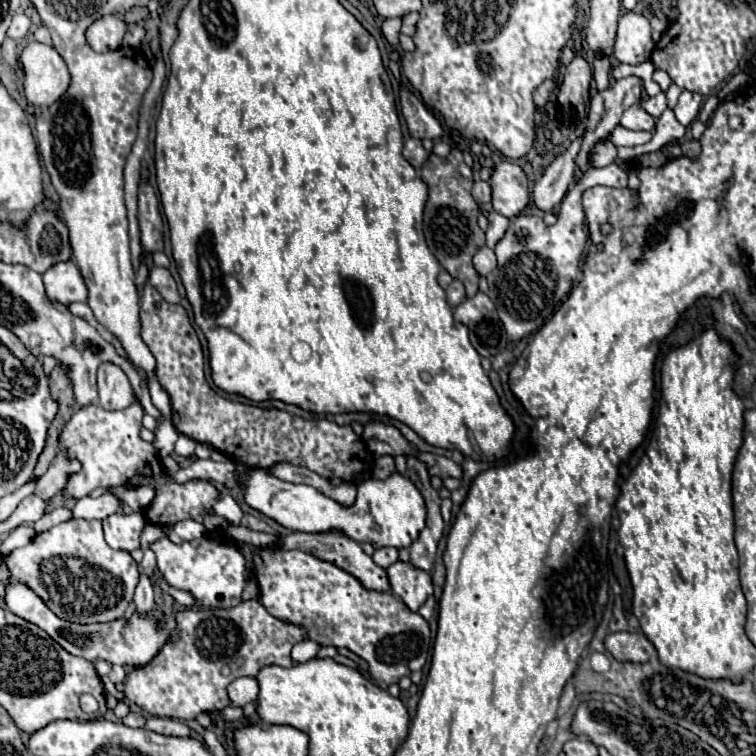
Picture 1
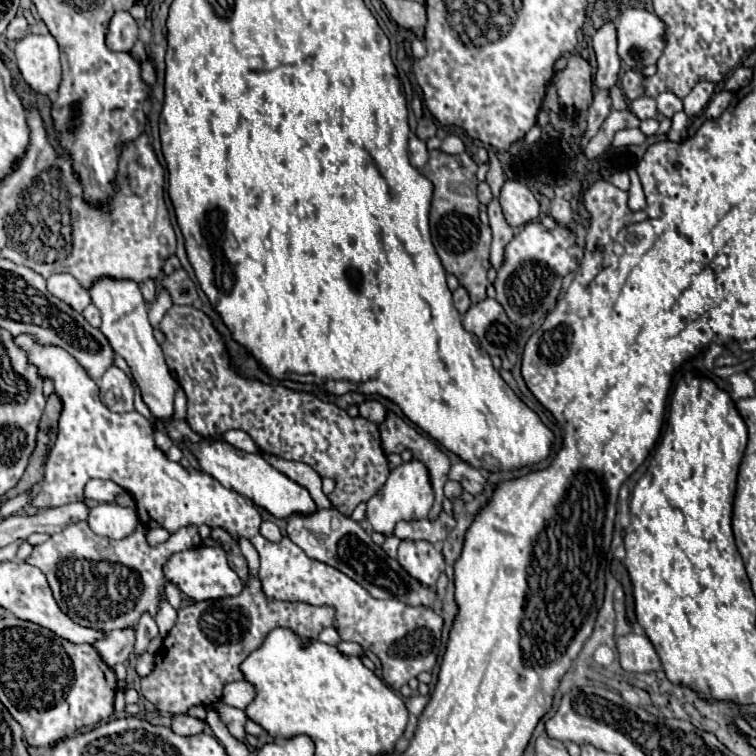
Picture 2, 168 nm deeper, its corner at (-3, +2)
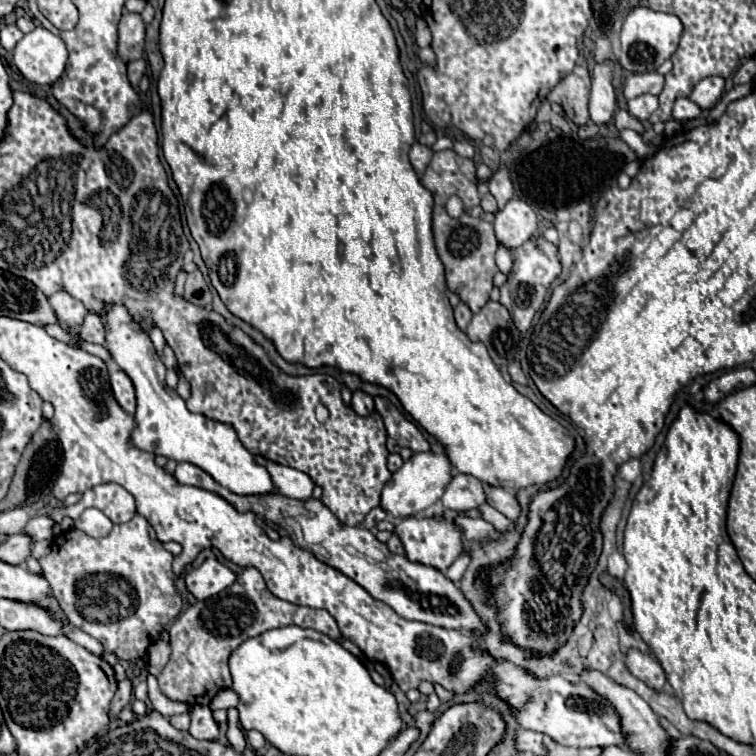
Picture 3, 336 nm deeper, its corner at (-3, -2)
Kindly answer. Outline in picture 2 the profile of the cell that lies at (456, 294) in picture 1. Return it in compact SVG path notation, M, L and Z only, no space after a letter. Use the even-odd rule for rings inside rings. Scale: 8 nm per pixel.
M458 287L458 289L452 293L452 299L454 299L454 307L456 307L462 315L468 311L468 307L470 307L470 303L472 303L464 287Z

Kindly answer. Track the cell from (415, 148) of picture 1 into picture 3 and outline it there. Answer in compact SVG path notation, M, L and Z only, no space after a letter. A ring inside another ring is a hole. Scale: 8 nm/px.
M414 143L412 149L410 149L410 163L414 167L414 171L418 173L418 177L424 173L424 169L428 167L430 159L432 159L432 149L426 147L426 145L420 145L420 143Z

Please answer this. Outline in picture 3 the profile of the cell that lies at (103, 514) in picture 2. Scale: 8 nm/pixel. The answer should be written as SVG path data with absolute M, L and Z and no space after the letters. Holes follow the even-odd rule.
M86 509L76 519L76 529L84 531L90 537L106 537L110 533L110 529L112 529L112 521L102 511Z

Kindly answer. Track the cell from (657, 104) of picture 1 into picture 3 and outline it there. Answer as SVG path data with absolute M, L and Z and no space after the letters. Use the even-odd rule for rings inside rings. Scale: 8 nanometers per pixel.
M678 99L672 113L674 113L674 119L684 121L684 119L696 119L702 113L702 109L690 99Z

